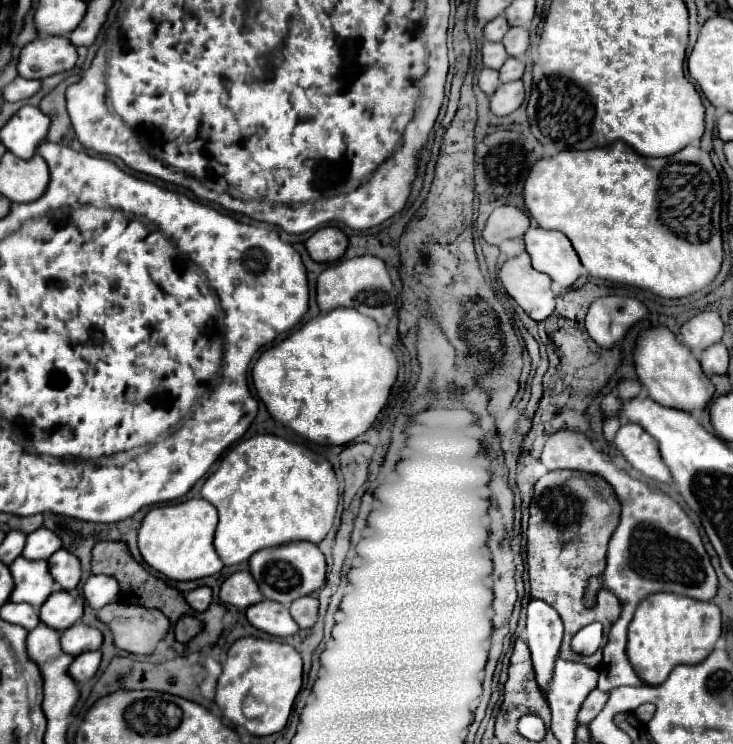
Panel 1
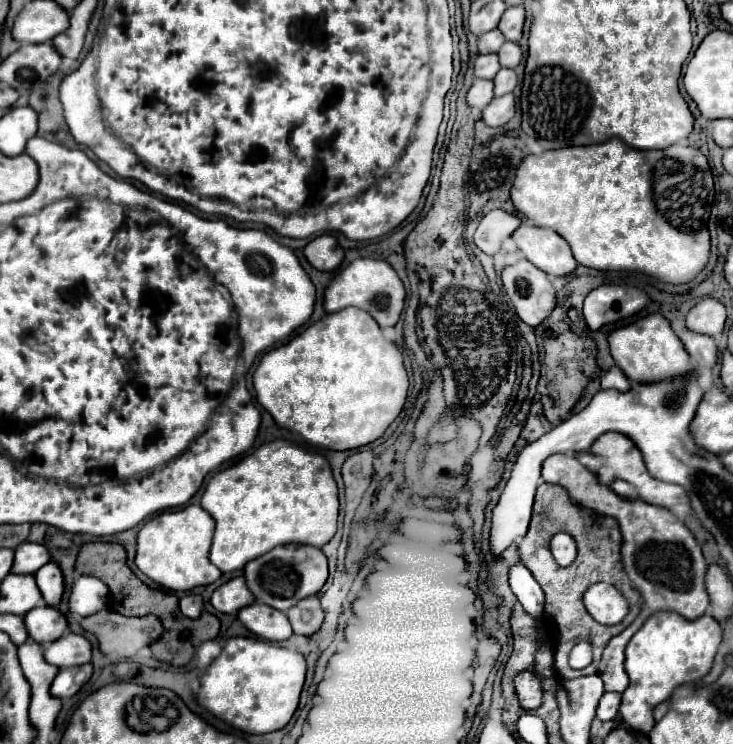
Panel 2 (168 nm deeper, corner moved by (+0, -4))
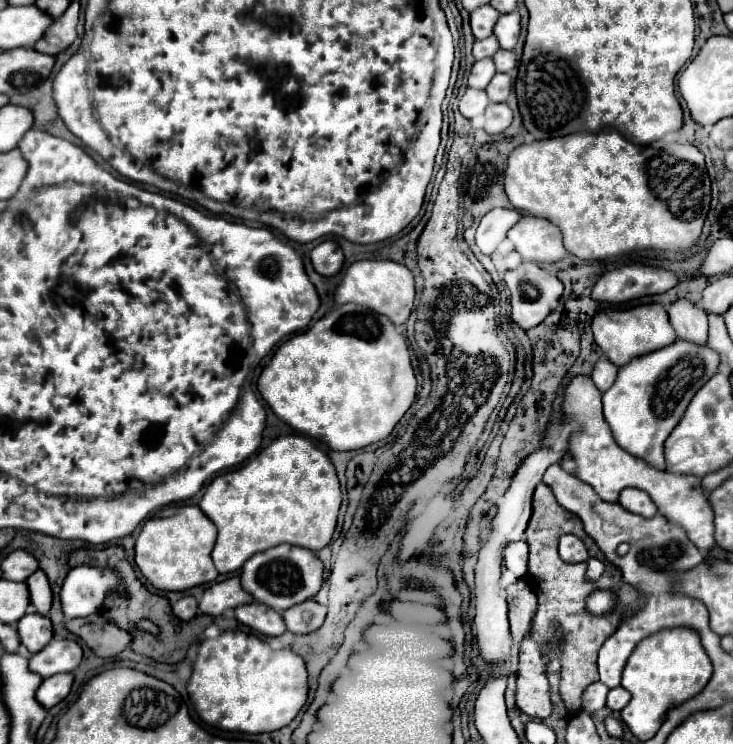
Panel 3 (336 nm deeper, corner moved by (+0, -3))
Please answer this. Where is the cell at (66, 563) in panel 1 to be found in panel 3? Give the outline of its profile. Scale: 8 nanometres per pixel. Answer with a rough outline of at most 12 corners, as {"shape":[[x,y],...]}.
{"shape":[[39,569],[27,579],[37,613],[51,609],[51,587]]}

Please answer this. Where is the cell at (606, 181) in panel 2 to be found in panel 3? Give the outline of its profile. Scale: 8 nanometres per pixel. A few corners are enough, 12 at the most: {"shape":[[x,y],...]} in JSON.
{"shape":[[615,129],[519,145],[505,193],[571,255],[683,251],[711,179],[693,145]]}

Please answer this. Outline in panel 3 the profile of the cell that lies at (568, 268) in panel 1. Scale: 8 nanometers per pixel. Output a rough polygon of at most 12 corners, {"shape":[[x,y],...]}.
{"shape":[[523,217],[507,237],[525,261],[557,263],[567,255],[561,231]]}

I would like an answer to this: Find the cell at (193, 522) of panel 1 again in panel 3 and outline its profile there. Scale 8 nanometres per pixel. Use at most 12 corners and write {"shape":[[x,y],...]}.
{"shape":[[199,507],[145,521],[135,563],[153,587],[217,579],[217,529]]}

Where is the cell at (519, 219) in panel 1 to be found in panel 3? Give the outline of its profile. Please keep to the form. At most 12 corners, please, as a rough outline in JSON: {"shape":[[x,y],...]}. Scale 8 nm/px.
{"shape":[[491,209],[477,227],[479,251],[491,255],[519,219],[515,209]]}

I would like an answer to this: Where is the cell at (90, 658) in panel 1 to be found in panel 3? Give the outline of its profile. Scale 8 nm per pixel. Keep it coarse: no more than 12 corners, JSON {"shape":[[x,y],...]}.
{"shape":[[73,673],[49,677],[37,699],[49,709],[69,695]]}

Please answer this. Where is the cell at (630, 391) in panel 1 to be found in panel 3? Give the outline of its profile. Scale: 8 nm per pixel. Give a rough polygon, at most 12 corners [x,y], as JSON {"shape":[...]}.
{"shape":[[601,359],[591,379],[599,391],[615,383],[617,369],[611,361]]}

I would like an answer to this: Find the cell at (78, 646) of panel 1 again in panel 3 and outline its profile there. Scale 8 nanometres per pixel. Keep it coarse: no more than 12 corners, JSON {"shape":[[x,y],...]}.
{"shape":[[53,639],[29,659],[43,679],[79,667],[83,649],[73,639]]}

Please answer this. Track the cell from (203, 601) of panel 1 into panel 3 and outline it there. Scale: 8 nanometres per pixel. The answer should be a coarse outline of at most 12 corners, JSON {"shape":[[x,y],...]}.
{"shape":[[181,597],[173,605],[181,621],[193,619],[197,613],[195,597]]}

